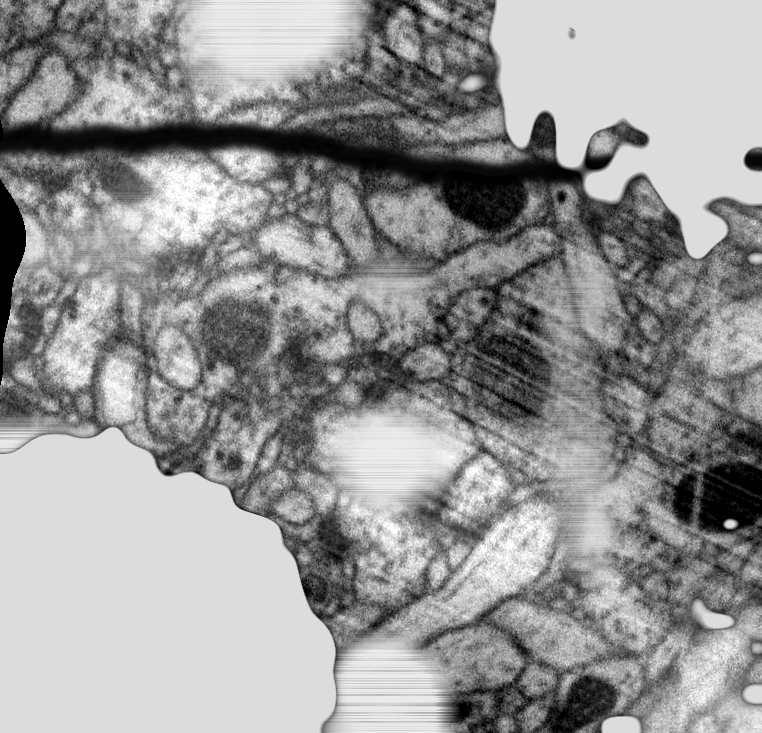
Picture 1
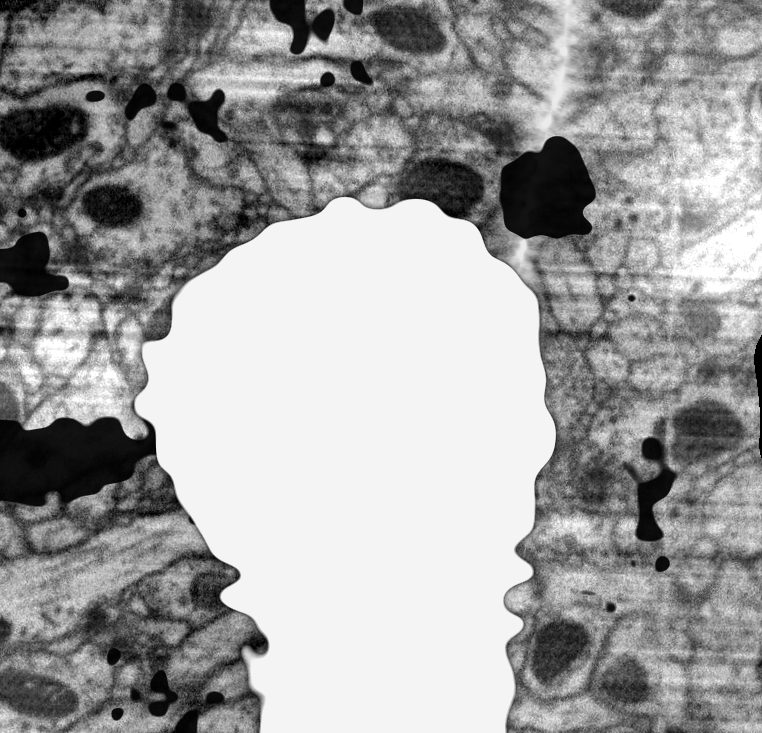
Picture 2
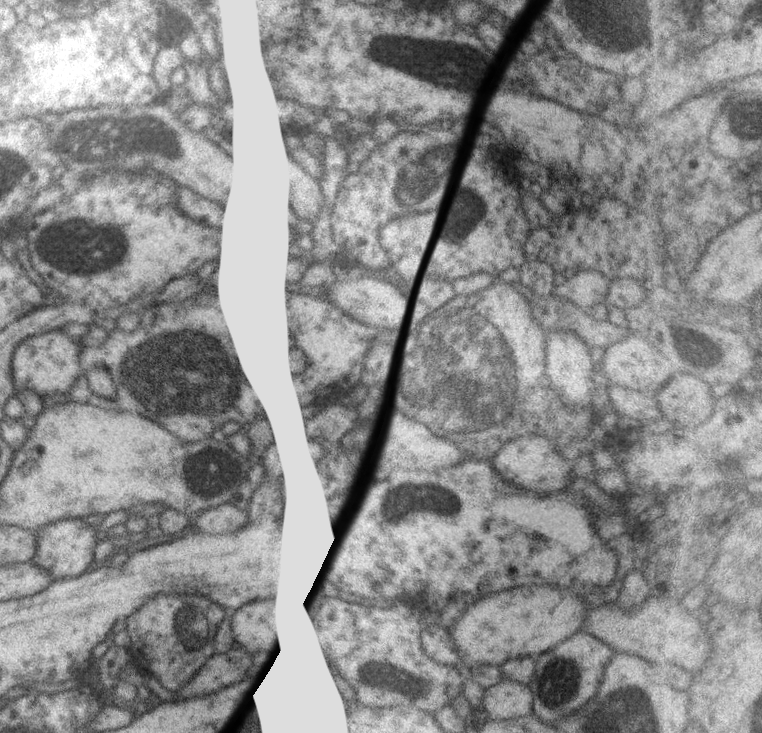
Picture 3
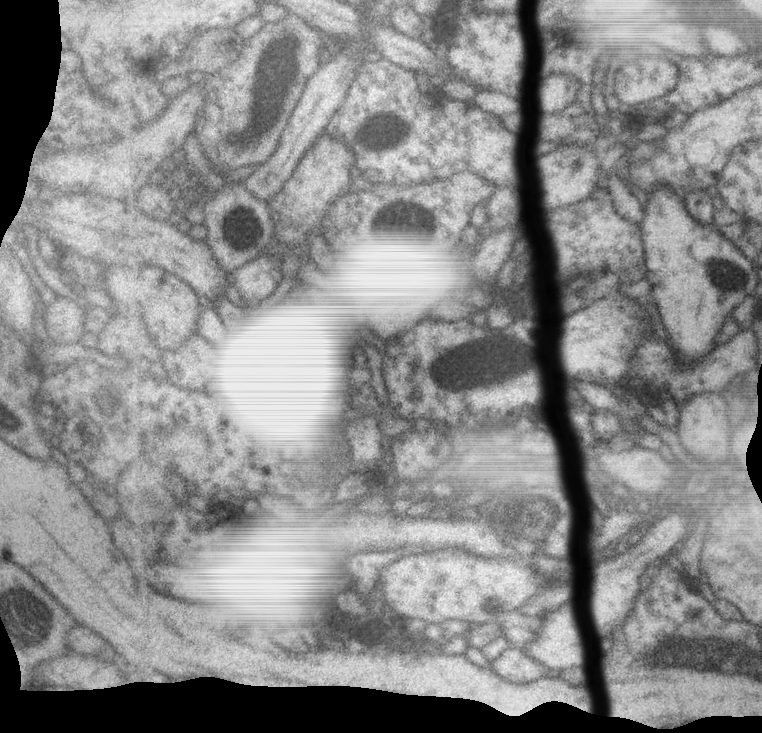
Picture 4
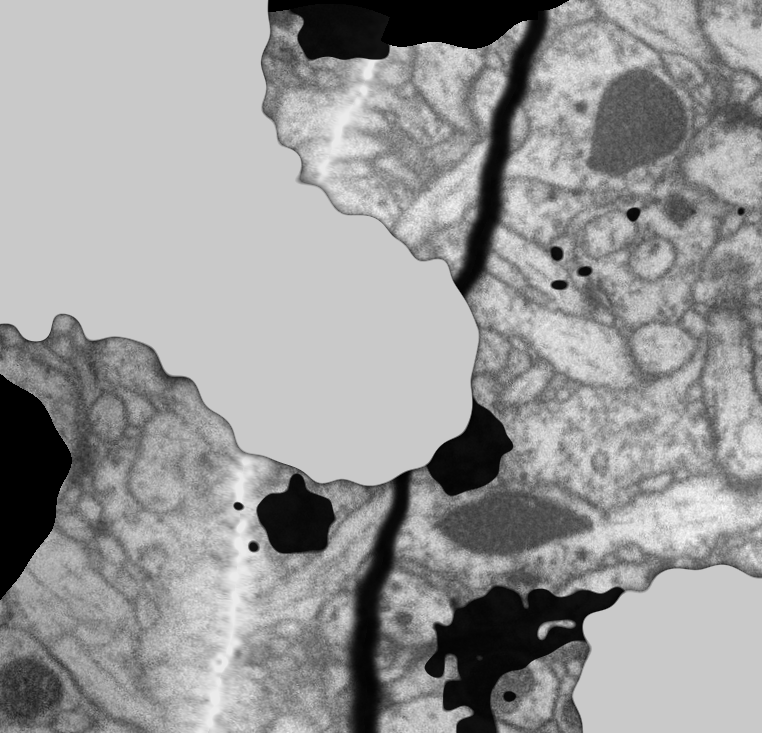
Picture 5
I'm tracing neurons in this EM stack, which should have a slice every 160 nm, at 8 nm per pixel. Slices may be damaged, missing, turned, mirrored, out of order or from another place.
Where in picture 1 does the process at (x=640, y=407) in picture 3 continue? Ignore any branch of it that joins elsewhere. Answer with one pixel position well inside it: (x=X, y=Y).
(x=626, y=402)

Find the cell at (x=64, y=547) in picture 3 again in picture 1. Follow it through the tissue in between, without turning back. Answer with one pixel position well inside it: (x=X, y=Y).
(x=120, y=387)

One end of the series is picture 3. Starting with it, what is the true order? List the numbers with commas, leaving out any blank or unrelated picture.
3, 2, 1, 4, 5

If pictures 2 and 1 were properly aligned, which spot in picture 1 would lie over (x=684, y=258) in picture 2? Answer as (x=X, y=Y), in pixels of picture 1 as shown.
(x=724, y=315)

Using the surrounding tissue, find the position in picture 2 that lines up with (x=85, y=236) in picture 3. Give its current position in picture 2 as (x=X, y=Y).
(x=138, y=194)

